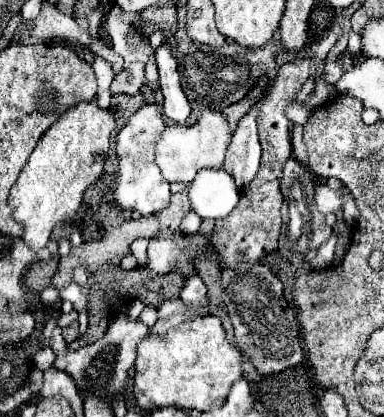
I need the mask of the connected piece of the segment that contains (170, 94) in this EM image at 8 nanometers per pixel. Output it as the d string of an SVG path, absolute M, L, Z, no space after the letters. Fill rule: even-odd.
M163 43L157 53L157 67L159 67L159 79L161 79L161 91L165 97L163 103L163 115L175 123L187 123L191 115L191 103L179 83L177 63L169 51L169 45Z

